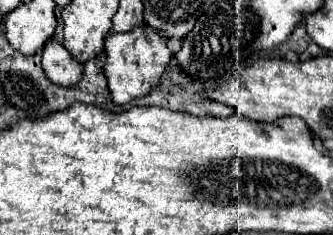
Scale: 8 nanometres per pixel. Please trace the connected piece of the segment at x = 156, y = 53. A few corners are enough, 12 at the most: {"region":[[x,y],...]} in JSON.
{"region":[[148,25],[106,35],[104,75],[118,105],[146,95],[172,57]]}

